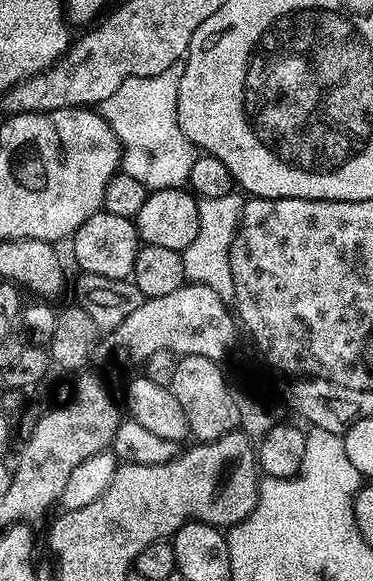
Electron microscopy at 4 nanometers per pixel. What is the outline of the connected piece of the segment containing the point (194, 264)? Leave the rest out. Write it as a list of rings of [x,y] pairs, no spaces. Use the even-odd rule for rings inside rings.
[[[234,192],[227,196],[202,198],[197,203],[199,208],[199,233],[186,250],[181,251],[185,277],[190,283],[211,288],[226,304],[232,303],[235,296],[235,280],[232,276],[231,250],[241,224],[241,213],[246,199]]]

